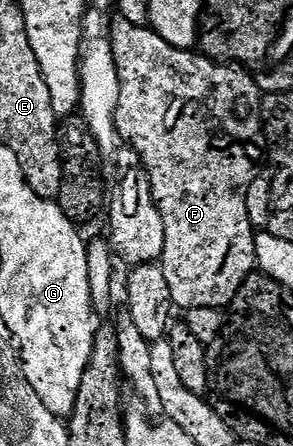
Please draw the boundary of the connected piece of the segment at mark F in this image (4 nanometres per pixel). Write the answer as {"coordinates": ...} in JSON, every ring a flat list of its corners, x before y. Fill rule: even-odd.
{"coordinates":[[116,16,115,22,111,25,111,34,109,34,109,40,111,43,111,50,113,51,113,59,115,60,115,66,119,72,119,98,117,99,117,109,115,111,115,130,119,132,120,138,130,148,136,149,139,153,139,158,143,160,143,166,147,169,147,176,151,179,151,194,155,200,155,206,157,211,161,215,161,223,165,229,165,241,163,247,163,255,161,258,161,264,165,271,165,283,169,283,169,295,171,296,172,306,181,307,180,310,186,311,193,307,213,307,214,309,223,309,225,303,230,302,231,298,235,296,235,292,241,287,241,283,250,273,256,272,257,262,255,259,255,238,257,236,256,230,253,228,251,220,249,219,249,211,247,210,247,189,251,185,251,180,257,176,257,170,259,164,264,164,265,161,265,134,263,131,263,103,261,100,261,92,259,93,259,85,254,76,248,70,234,64,234,63,220,63,218,61,212,61,211,58,203,56,202,52,192,51,190,49,178,49,173,47,169,43,165,43,165,39,161,39,161,35,157,35,155,30,147,25,134,25,129,23,125,18]]}

